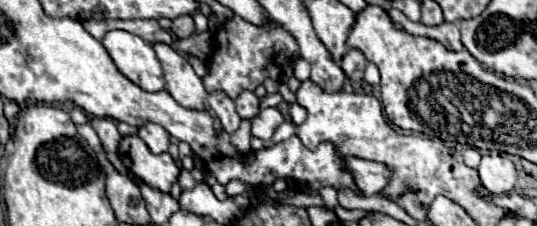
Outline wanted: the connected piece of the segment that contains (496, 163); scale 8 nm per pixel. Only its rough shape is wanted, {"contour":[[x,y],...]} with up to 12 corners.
{"contour":[[484,154],[480,182],[490,194],[516,186],[514,164],[500,154]]}

